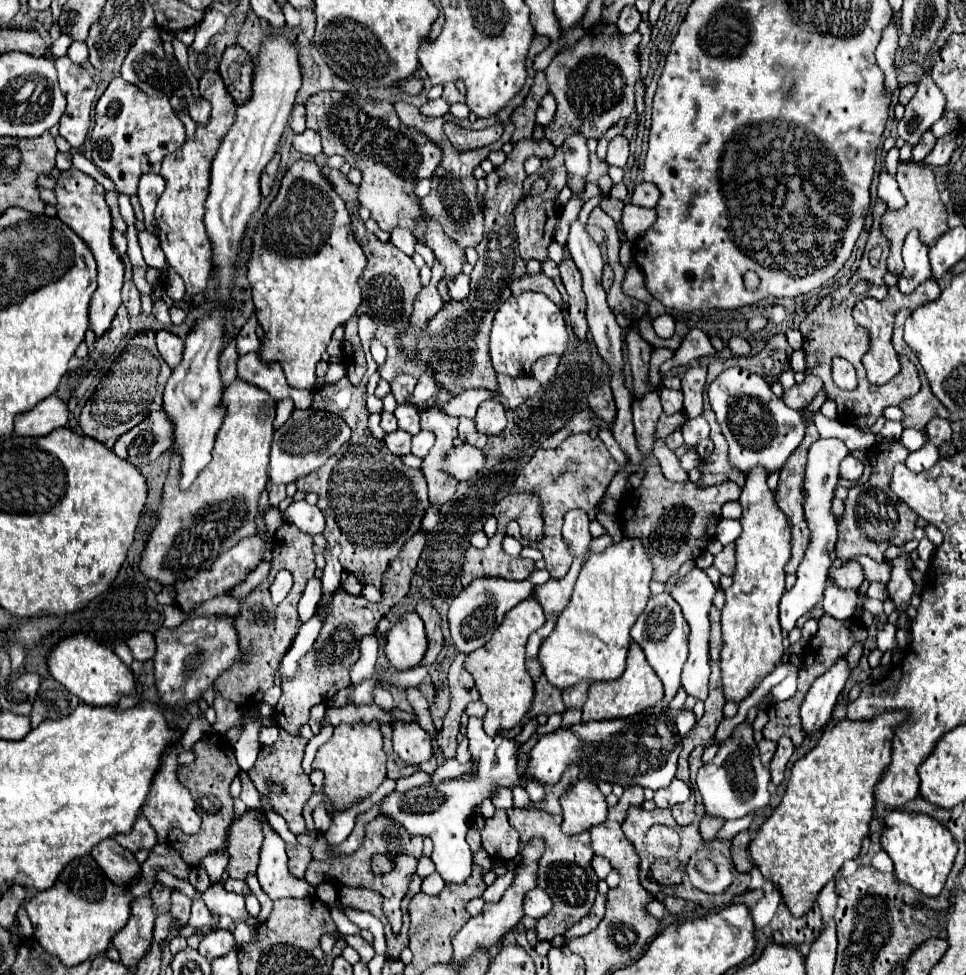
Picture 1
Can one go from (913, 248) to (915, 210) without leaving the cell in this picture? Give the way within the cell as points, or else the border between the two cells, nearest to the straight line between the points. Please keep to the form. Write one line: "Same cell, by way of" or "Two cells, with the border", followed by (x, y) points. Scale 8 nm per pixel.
Two cells, with the border (900, 277), (904, 272), (902, 247), (909, 232), (916, 231), (916, 233), (919, 233), (921, 242), (929, 246)

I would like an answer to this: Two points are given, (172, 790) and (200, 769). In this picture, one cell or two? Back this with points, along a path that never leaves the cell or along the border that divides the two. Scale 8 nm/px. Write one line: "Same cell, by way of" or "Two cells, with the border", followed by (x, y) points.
Two cells, with the border (201, 819), (196, 811), (191, 793), (177, 780), (176, 771), (178, 765)

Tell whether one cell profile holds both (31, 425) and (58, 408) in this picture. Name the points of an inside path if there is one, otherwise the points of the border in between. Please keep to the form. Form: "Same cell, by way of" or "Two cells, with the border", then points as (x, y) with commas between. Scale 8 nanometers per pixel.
Same cell, by way of (46, 416)

